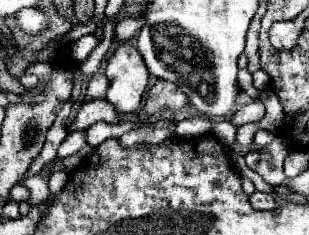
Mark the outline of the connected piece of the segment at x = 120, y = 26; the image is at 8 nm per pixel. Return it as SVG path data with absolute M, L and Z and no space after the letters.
M126 17L122 19L120 23L116 23L116 43L126 43L130 41L136 31L140 31L144 27L144 19L132 19L132 17Z

